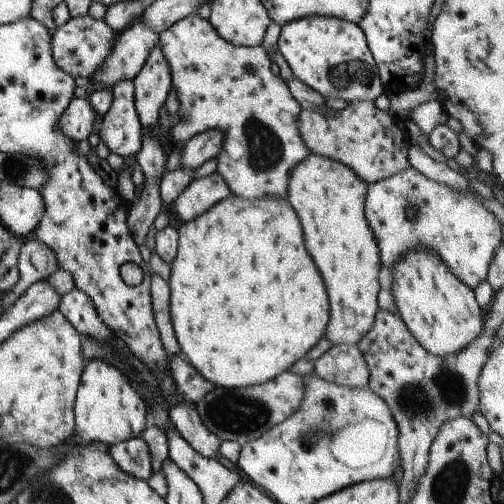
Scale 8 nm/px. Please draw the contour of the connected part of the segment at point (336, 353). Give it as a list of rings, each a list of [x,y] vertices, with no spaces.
[[[333,345],[313,364],[313,374],[350,388],[368,387],[368,369],[356,345]]]

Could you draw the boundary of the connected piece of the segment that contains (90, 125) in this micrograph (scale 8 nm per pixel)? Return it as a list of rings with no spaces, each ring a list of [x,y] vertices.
[[[73,98],[59,118],[61,134],[75,141],[87,141],[90,134],[98,134],[103,116],[97,116],[91,104],[83,98]]]

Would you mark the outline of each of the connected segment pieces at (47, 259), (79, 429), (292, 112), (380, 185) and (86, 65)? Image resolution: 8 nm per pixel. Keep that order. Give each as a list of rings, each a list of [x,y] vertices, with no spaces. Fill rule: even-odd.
[[[39,240],[22,242],[19,248],[16,267],[19,281],[7,294],[2,296],[1,307],[7,310],[21,294],[32,284],[47,279],[55,270],[55,256]]]
[[[103,360],[85,361],[75,401],[73,402],[74,433],[89,442],[99,442],[107,448],[141,435],[145,429],[146,405],[134,385],[115,366]]]
[[[191,12],[185,18],[177,20],[172,26],[169,26],[166,30],[163,30],[159,35],[158,44],[161,48],[161,54],[163,54],[163,60],[167,62],[169,66],[171,76],[171,90],[175,91],[177,100],[179,102],[179,112],[185,116],[185,124],[179,122],[179,124],[172,123],[169,130],[170,140],[177,144],[177,142],[188,142],[193,136],[205,132],[205,130],[219,130],[221,133],[221,150],[219,154],[215,156],[215,171],[225,182],[231,195],[239,196],[239,198],[245,198],[245,200],[253,200],[253,198],[287,198],[287,186],[289,186],[289,178],[291,178],[291,170],[293,170],[296,164],[303,162],[305,158],[309,156],[310,151],[307,146],[303,144],[301,136],[299,136],[299,130],[297,130],[297,117],[300,112],[299,104],[290,97],[287,86],[282,81],[280,76],[276,74],[276,66],[273,65],[269,54],[267,54],[262,46],[255,47],[239,47],[229,42],[225,42],[223,38],[219,37],[219,34],[215,33],[215,30],[211,27],[208,21],[200,18],[196,12]],[[252,66],[254,71],[247,70]]]
[[[411,166],[366,188],[363,198],[364,221],[375,238],[384,281],[388,278],[385,277],[386,272],[395,266],[395,262],[409,250],[417,248],[431,250],[441,264],[447,266],[449,274],[471,290],[486,280],[489,262],[501,244],[501,224],[491,214],[491,210],[487,210],[487,206],[477,200],[475,190],[470,189],[467,194],[461,194],[443,182],[425,178]],[[415,190],[421,192],[421,218],[409,220],[405,218],[405,206],[409,204]]]
[[[88,15],[69,18],[62,26],[57,26],[52,33],[50,50],[55,65],[68,76],[75,79],[90,79],[109,56],[115,42],[115,33],[105,25],[103,20],[93,20]]]

